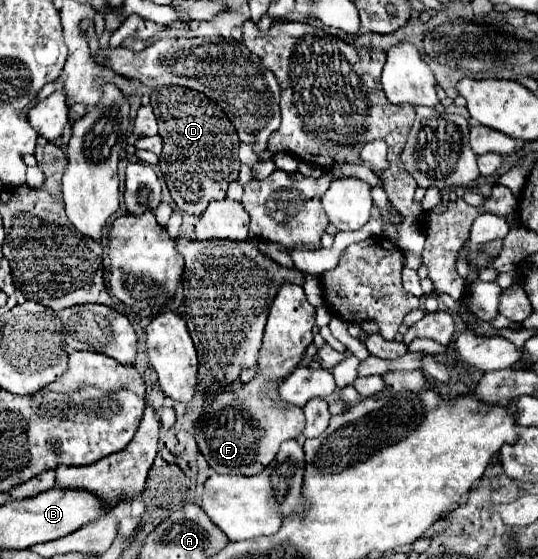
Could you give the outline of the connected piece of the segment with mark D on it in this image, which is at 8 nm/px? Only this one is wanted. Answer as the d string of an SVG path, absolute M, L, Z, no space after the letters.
M176 85L162 87L152 93L150 105L158 119L160 137L164 141L158 165L176 209L190 215L202 215L212 199L226 197L228 181L214 177L232 177L232 181L238 179L238 135L230 119L224 117L222 109L198 91Z

